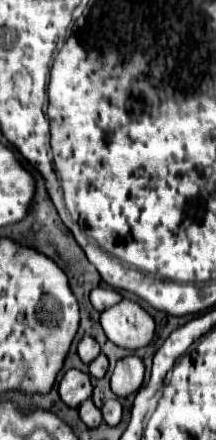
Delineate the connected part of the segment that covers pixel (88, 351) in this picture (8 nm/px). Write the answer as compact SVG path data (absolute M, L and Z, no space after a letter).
M83 335L79 345L77 345L77 351L79 351L79 357L83 363L91 363L95 359L95 355L101 353L99 349L99 343L91 337L91 335Z

